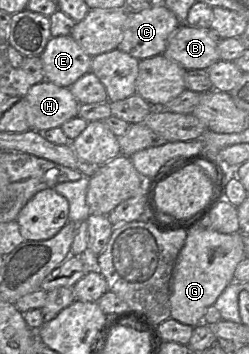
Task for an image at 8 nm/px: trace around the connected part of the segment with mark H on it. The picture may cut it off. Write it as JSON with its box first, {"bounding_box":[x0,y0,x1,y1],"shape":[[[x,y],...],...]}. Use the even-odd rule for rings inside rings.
{"bounding_box":[25,80,80,132],"shape":[[[46,80],[31,86],[25,99],[31,130],[40,132],[57,128],[78,116],[80,103],[70,89]]]}

